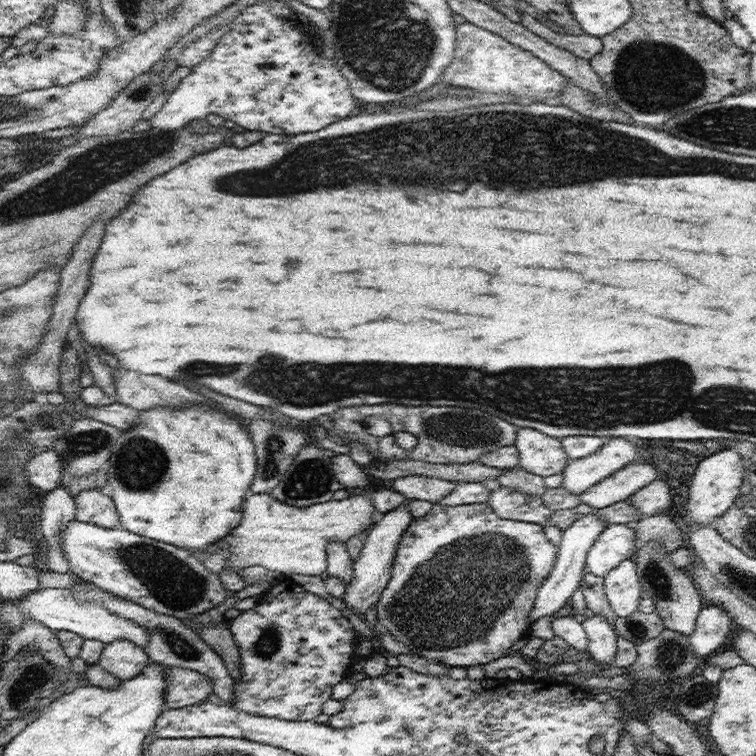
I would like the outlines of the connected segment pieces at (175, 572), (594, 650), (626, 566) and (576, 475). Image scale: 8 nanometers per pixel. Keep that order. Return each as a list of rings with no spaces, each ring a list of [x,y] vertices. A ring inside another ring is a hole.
[[[72,520],[61,532],[61,549],[69,572],[113,595],[160,614],[188,620],[217,607],[226,599],[220,575],[204,567],[188,549],[146,538],[119,527],[109,529]]]
[[[595,614],[583,622],[589,643],[587,650],[591,657],[608,668],[617,653],[617,629],[601,614]]]
[[[633,558],[623,560],[605,576],[605,593],[616,617],[632,614],[643,597]]]
[[[622,437],[610,438],[594,454],[578,460],[569,459],[562,472],[562,486],[578,496],[607,476],[622,470],[633,462],[636,456],[638,448],[632,446],[632,440]]]

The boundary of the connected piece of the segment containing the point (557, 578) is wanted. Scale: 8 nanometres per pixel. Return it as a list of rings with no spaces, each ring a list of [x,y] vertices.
[[[593,510],[591,514],[585,517],[578,516],[574,522],[563,531],[560,545],[557,546],[555,565],[537,592],[537,597],[529,616],[530,624],[533,624],[535,620],[542,618],[542,616],[558,612],[560,608],[571,600],[572,595],[581,585],[583,574],[586,572],[585,562],[588,551],[607,526],[607,522],[605,522],[603,518],[598,517],[597,510]]]

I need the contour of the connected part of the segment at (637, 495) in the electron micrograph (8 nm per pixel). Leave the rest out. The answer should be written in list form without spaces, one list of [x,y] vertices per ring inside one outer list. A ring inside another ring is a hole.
[[[656,479],[635,492],[629,500],[642,512],[642,516],[650,517],[666,512],[672,505],[672,498],[670,485],[662,479]]]

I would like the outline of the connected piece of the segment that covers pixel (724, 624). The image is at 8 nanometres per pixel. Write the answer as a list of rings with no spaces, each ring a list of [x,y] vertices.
[[[705,605],[699,612],[694,632],[689,635],[689,648],[698,658],[707,660],[734,630],[728,611],[718,605]]]

